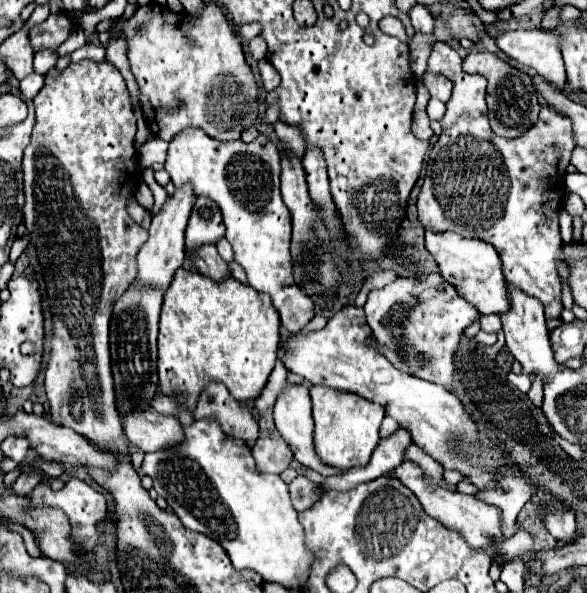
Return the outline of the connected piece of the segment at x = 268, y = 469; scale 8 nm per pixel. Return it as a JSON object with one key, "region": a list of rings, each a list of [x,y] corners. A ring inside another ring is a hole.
{"region":[[[267,410],[263,418],[259,418],[259,428],[261,428],[261,436],[251,448],[257,470],[265,474],[281,474],[293,460],[293,454],[273,426],[271,410]],[[267,430],[273,430],[273,438],[267,436]]]}

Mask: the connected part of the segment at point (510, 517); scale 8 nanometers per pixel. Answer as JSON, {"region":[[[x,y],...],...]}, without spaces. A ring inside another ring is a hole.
{"region":[[[521,472],[517,474],[499,474],[497,476],[503,484],[503,490],[487,490],[487,492],[477,492],[477,496],[489,504],[495,504],[503,510],[503,526],[505,526],[505,536],[511,536],[515,532],[515,520],[519,510],[527,500],[531,500],[535,486],[529,482],[529,478]]]}

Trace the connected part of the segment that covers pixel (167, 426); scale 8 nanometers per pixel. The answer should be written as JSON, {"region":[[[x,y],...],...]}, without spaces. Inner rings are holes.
{"region":[[[147,410],[139,416],[125,418],[125,436],[137,444],[143,452],[159,452],[183,444],[183,426],[173,416]]]}

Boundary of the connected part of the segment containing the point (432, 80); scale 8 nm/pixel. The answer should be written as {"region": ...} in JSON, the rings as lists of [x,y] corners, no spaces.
{"region":[[[425,74],[425,86],[427,86],[429,94],[441,102],[447,102],[453,92],[453,82],[439,74]]]}

